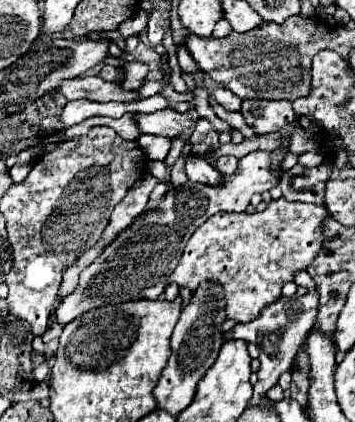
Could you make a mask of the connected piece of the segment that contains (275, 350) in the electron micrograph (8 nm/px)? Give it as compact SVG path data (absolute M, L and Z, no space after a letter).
M312 285L312 291L308 291L302 297L294 299L294 305L286 305L286 297L274 301L274 305L268 305L258 319L246 323L236 323L232 327L232 339L244 339L250 341L254 345L258 345L260 349L260 369L258 369L258 381L254 385L254 395L250 399L250 405L258 405L260 397L278 383L278 377L284 371L292 369L294 357L302 345L302 341L306 339L306 333L312 329L314 325L314 317L318 315L318 291L316 285Z

